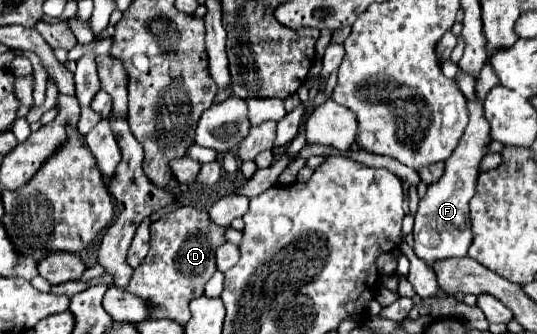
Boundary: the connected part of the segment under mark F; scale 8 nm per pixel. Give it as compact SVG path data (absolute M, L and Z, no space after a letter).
M490 62L484 66L484 70L480 72L480 80L476 82L476 94L478 94L478 102L468 104L468 114L470 114L470 122L466 126L464 136L460 138L460 144L456 146L456 150L452 152L452 156L446 160L446 170L444 176L428 186L426 198L420 200L418 204L418 212L416 212L416 220L414 220L414 252L418 258L422 258L428 266L432 266L436 260L444 260L444 258L460 258L468 254L468 244L472 242L472 232L470 232L470 216L468 216L468 200L474 196L476 192L476 178L478 178L478 164L482 160L482 156L486 154L486 144L490 142L488 136L488 122L484 120L482 114L482 100L488 94L488 88L496 86L498 78L492 72Z

